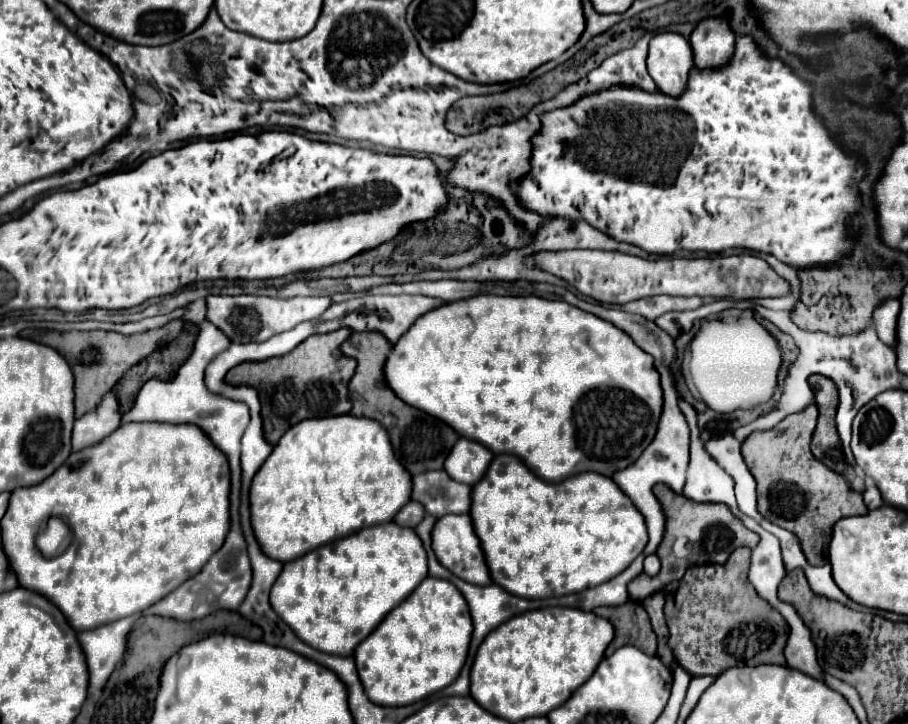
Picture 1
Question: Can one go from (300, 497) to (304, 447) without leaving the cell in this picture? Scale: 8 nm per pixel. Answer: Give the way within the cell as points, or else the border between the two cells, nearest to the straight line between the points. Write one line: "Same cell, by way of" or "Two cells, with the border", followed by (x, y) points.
Same cell, by way of (298, 488)

